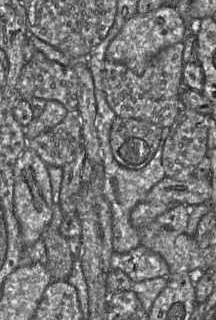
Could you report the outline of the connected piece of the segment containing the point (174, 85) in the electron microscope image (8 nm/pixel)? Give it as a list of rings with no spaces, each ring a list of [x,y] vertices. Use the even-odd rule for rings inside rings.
[[[182,42],[161,50],[149,61],[141,75],[135,74],[121,63],[105,59],[103,87],[106,101],[116,116],[170,128],[178,113],[183,110],[179,99],[182,91],[183,50]]]

